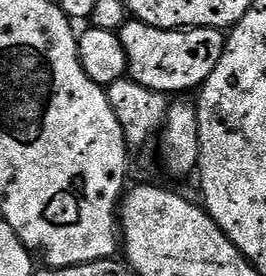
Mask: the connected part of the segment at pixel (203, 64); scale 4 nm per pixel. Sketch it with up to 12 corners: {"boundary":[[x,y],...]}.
{"boundary":[[126,20],[128,76],[166,95],[200,90],[227,40],[219,29]]}

